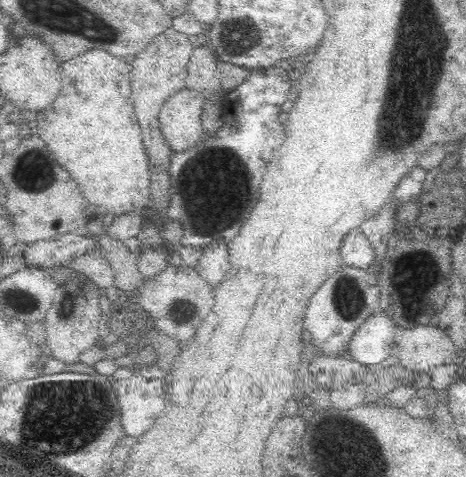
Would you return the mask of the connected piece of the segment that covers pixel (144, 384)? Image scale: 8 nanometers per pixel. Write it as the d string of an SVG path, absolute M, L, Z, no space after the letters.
M134 373L132 377L114 381L124 431L128 437L140 437L165 409L164 386L160 378L148 379Z

